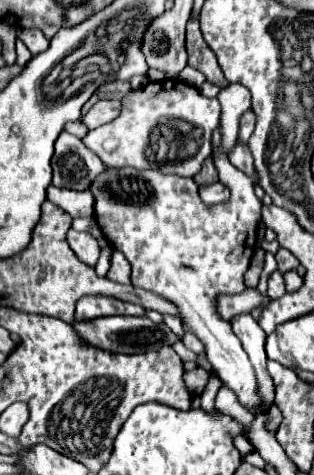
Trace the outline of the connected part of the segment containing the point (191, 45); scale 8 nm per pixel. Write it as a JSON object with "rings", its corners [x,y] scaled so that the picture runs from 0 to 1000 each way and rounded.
{"rings":[[[624,42],[599,46],[599,63],[592,63],[592,105],[599,105],[599,135],[618,139],[624,147],[637,147],[656,168],[669,177],[688,177],[701,185],[720,185],[732,173],[713,164],[688,118],[675,114],[669,97],[650,88],[637,55]]]}

